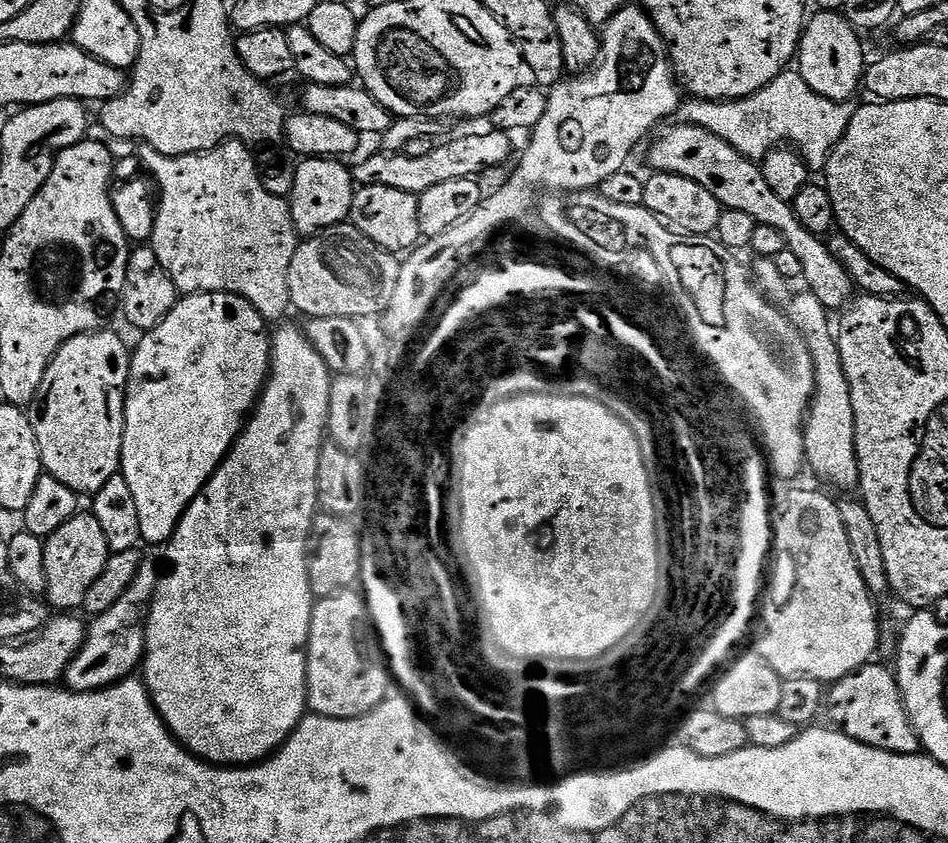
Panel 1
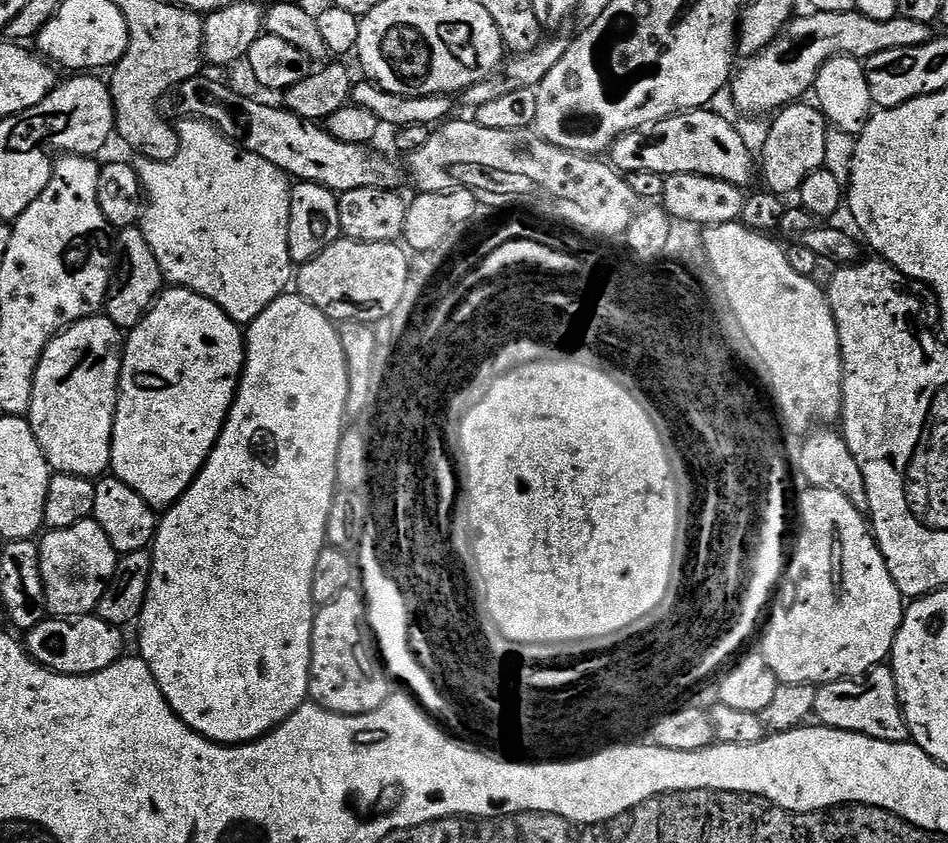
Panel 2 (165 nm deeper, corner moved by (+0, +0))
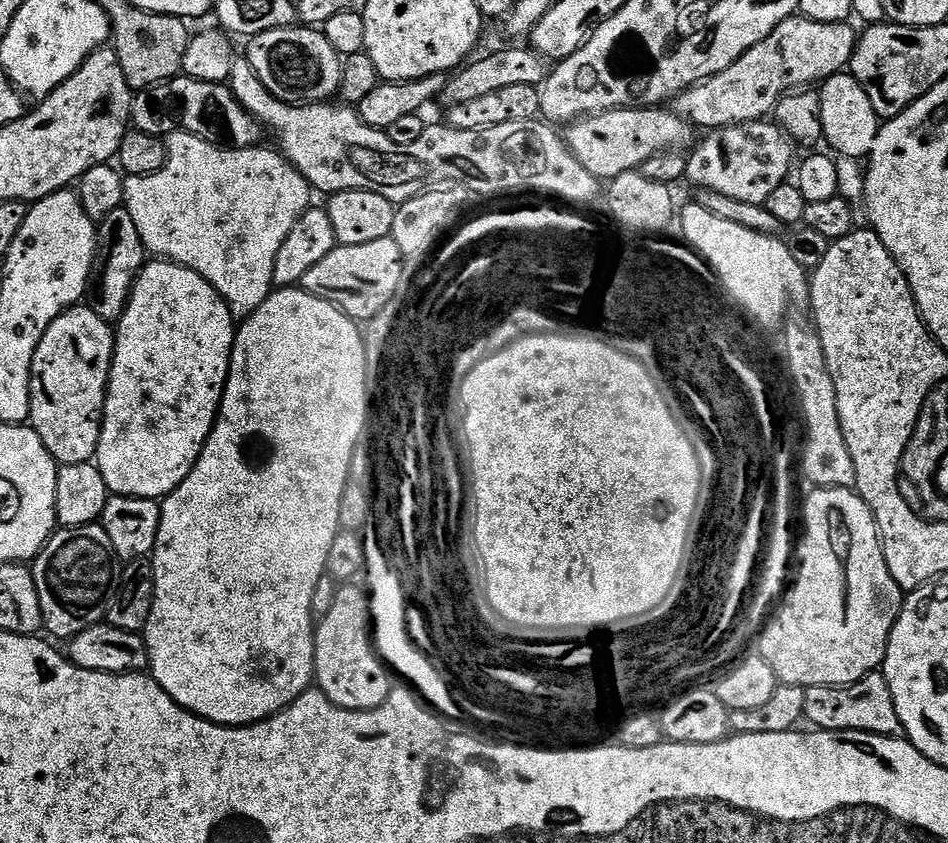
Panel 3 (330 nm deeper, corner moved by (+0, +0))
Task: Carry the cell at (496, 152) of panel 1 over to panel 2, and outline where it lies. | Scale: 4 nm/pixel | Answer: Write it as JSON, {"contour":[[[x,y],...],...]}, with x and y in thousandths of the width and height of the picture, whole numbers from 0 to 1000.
{"contour":[[[212,88],[200,93],[188,106],[190,119],[198,123],[204,139],[228,148],[235,161],[250,167],[262,180],[281,187],[291,200],[312,216],[344,221],[355,230],[383,223],[421,224],[428,214],[428,204],[414,190],[391,180],[391,174],[382,171],[366,171],[346,158],[345,151],[331,142],[320,142],[314,135],[299,126],[290,128],[262,114],[252,114],[245,104],[218,95]]]}

